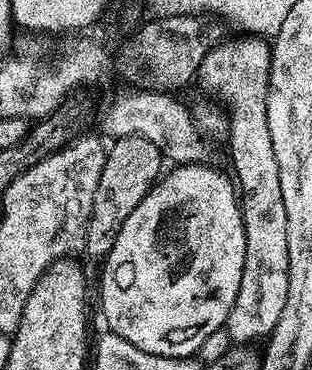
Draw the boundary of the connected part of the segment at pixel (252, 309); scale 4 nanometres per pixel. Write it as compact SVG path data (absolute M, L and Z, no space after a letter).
M261 36L229 38L218 46L210 45L205 51L196 72L196 81L217 102L225 105L229 113L229 142L233 145L233 160L239 183L239 209L245 225L245 259L243 260L243 280L239 280L239 296L229 313L228 328L253 334L256 330L268 331L279 320L283 304L287 304L287 280L289 261L287 260L287 212L283 208L283 192L279 189L279 164L275 164L275 148L271 148L271 128L267 126L267 96L271 76L270 43Z

